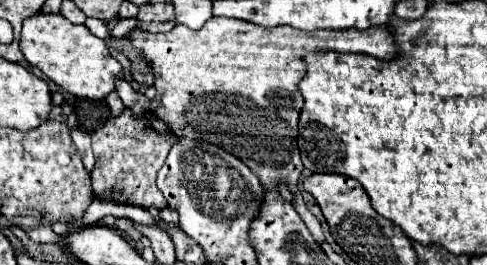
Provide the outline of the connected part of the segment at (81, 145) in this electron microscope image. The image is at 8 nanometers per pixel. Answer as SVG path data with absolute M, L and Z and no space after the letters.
M75 128L75 130L71 130L71 136L73 136L73 142L75 142L81 158L83 158L83 164L85 164L87 172L91 174L95 158L93 158L93 152L91 152L91 138L89 138L89 134L79 130L79 128Z

